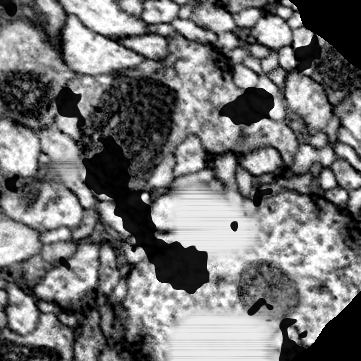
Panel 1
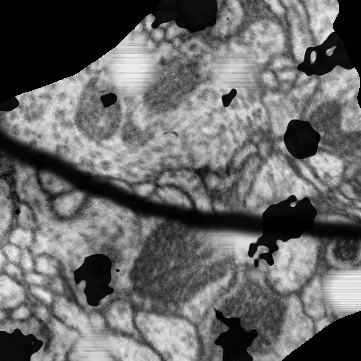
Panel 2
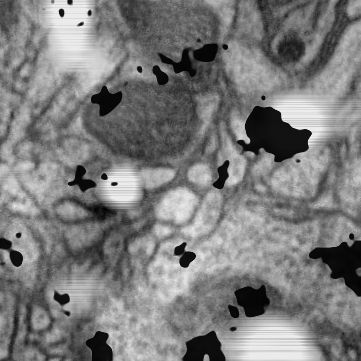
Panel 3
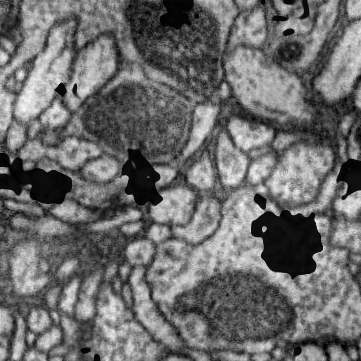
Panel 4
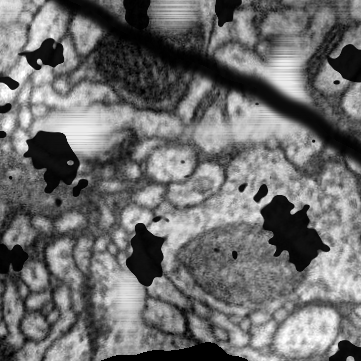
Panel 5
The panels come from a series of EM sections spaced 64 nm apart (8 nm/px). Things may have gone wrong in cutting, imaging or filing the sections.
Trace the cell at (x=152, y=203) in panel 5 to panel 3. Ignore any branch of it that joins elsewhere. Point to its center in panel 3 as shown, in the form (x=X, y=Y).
(x=160, y=231)

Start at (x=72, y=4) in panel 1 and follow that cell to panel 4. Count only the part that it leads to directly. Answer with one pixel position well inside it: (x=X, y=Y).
(x=50, y=71)

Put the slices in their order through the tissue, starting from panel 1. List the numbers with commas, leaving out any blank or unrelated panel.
1, 2, 3, 4, 5

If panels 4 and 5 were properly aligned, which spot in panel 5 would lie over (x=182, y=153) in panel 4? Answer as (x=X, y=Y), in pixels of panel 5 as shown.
(x=191, y=100)

